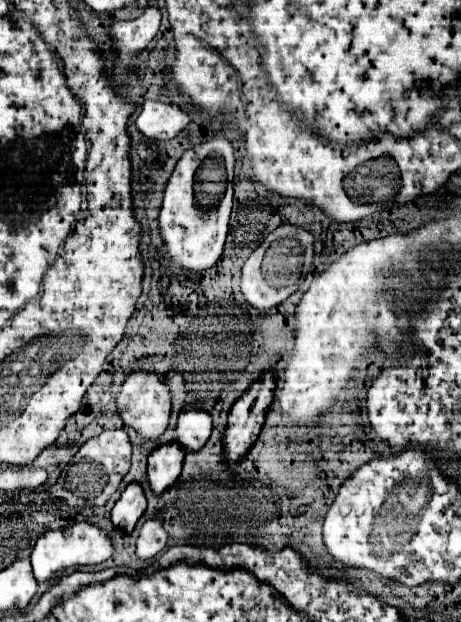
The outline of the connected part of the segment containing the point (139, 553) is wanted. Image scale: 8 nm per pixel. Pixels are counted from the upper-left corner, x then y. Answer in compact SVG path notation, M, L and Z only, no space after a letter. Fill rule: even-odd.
M154 519L146 521L140 529L140 537L136 543L136 557L146 561L152 559L156 553L160 553L166 547L166 531L162 531L162 525Z

